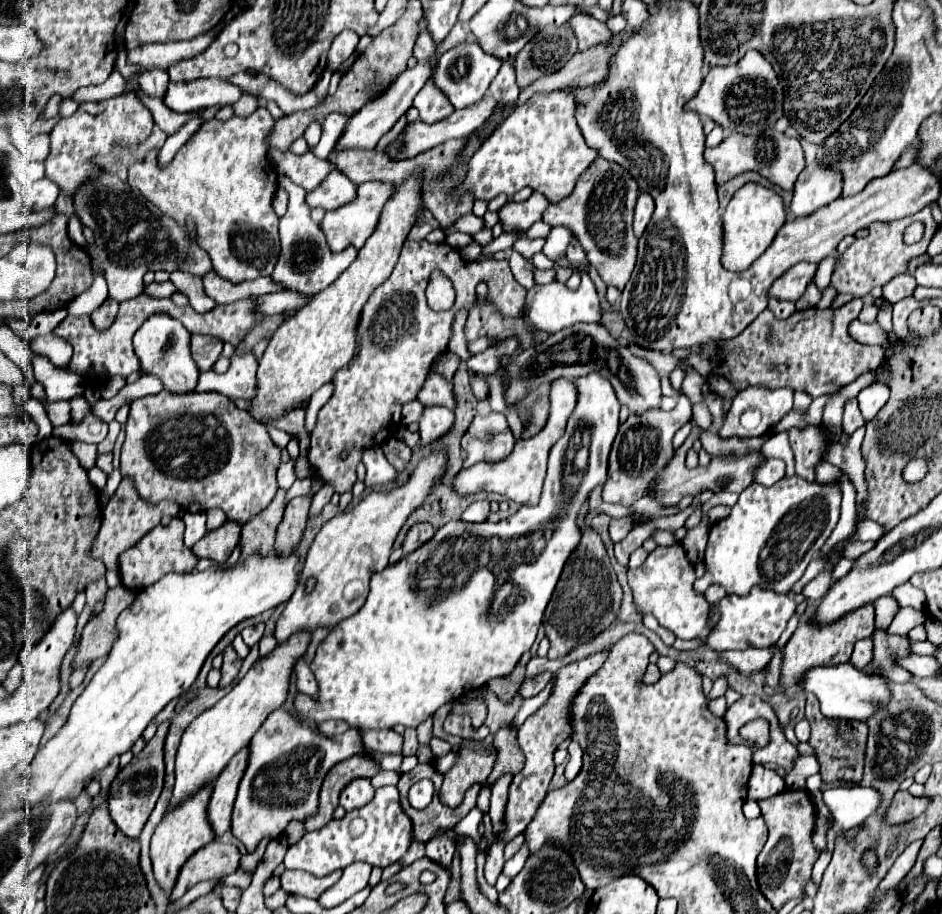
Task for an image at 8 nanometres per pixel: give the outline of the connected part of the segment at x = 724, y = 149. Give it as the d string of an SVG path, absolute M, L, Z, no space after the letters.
M768 130L762 136L744 136L744 134L732 134L724 138L718 146L706 148L704 158L714 166L716 172L716 184L724 184L726 180L738 176L746 170L758 170L762 176L766 176L772 184L778 184L784 190L792 190L798 174L804 170L806 160L800 146L800 138L786 136L778 130Z

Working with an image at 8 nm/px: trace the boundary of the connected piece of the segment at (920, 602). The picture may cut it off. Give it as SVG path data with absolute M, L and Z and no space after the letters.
M910 582L898 586L892 590L892 596L900 602L900 606L912 606L920 612L924 612L924 604L926 604L926 596L922 590L914 588Z

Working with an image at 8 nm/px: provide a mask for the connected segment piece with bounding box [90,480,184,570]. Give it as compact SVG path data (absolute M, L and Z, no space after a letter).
M122 480L116 494L110 498L110 502L106 504L106 508L102 510L102 526L98 536L92 542L90 554L92 558L100 559L107 568L110 570L117 570L119 566L120 554L128 548L132 548L142 536L146 536L154 526L160 524L162 516L172 516L182 518L184 510L169 500L152 504L152 502L144 502L138 494L136 488L132 486L132 480Z

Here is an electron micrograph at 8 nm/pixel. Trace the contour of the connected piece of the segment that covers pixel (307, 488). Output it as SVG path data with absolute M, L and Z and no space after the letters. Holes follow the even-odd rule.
M311 479L296 480L286 494L286 505L296 494L308 495L311 491ZM293 493L293 494L292 494Z

